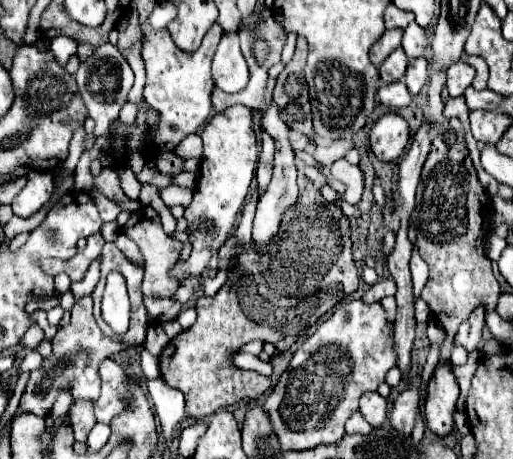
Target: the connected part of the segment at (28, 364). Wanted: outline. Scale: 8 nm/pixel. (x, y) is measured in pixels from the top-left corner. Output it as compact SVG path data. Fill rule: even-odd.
M30 350L30 352L26 352L26 356L24 356L24 360L20 362L18 370L20 370L20 372L24 372L24 370L28 370L28 372L38 370L38 368L42 366L42 360L44 360L44 358L42 358L36 350Z

